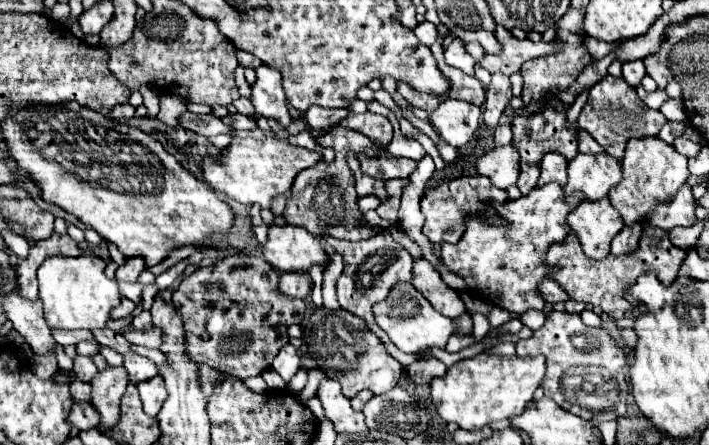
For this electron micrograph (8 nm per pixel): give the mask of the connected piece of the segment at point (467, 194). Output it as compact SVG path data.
M464 176L456 178L450 184L442 184L434 190L428 190L422 198L422 214L426 216L422 232L432 240L434 244L452 242L456 244L462 238L462 232L466 230L466 218L468 216L480 216L482 222L488 224L504 224L504 220L498 216L498 212L492 210L492 198L494 202L500 198L506 198L508 194L504 190L494 188L492 194L492 182L486 176Z

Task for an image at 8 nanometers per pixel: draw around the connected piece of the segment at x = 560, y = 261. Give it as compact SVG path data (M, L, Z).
M646 224L644 232L642 232L642 238L638 242L638 250L634 254L630 254L630 256L618 256L616 258L616 256L610 254L604 260L592 260L592 258L588 258L582 252L582 248L580 248L578 238L574 236L574 232L570 232L568 238L562 244L552 244L548 248L544 264L548 264L550 268L558 266L558 272L554 272L554 274L548 272L546 276L552 278L552 280L556 280L558 284L562 284L562 288L566 290L566 294L572 300L580 300L580 302L592 304L592 306L604 310L610 318L634 318L642 310L634 308L628 300L624 300L624 296L622 296L624 288L630 286L630 284L634 284L634 280L642 272L656 272L658 280L668 286L676 278L678 268L684 262L684 258L686 258L686 250L676 248L670 242L668 232Z

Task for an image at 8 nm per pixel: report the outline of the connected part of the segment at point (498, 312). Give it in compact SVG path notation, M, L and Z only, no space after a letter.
M494 307L492 312L488 314L488 320L490 320L491 329L495 329L499 327L500 324L508 322L510 318L520 318L520 314L512 314L512 312L508 312L508 310L498 307Z

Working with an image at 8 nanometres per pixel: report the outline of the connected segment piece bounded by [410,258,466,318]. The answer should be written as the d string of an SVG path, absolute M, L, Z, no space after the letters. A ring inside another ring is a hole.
M414 258L414 280L410 284L444 316L456 318L466 312L460 294L444 284L438 270L426 258Z

